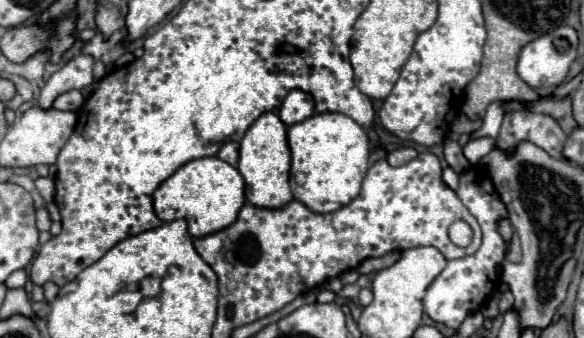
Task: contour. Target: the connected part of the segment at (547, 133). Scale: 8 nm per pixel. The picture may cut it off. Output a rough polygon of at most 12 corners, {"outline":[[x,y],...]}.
{"outline":[[507,111],[495,147],[523,141],[565,159],[565,135],[551,115]]}

